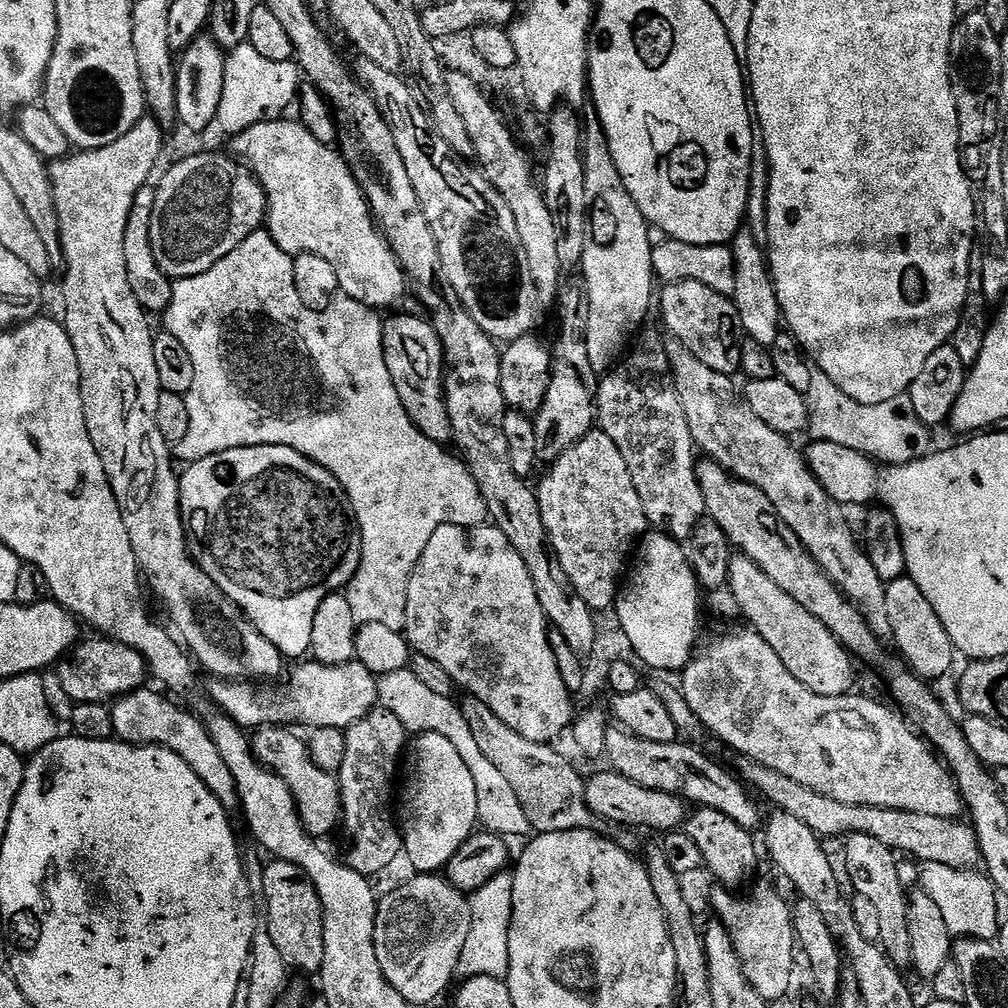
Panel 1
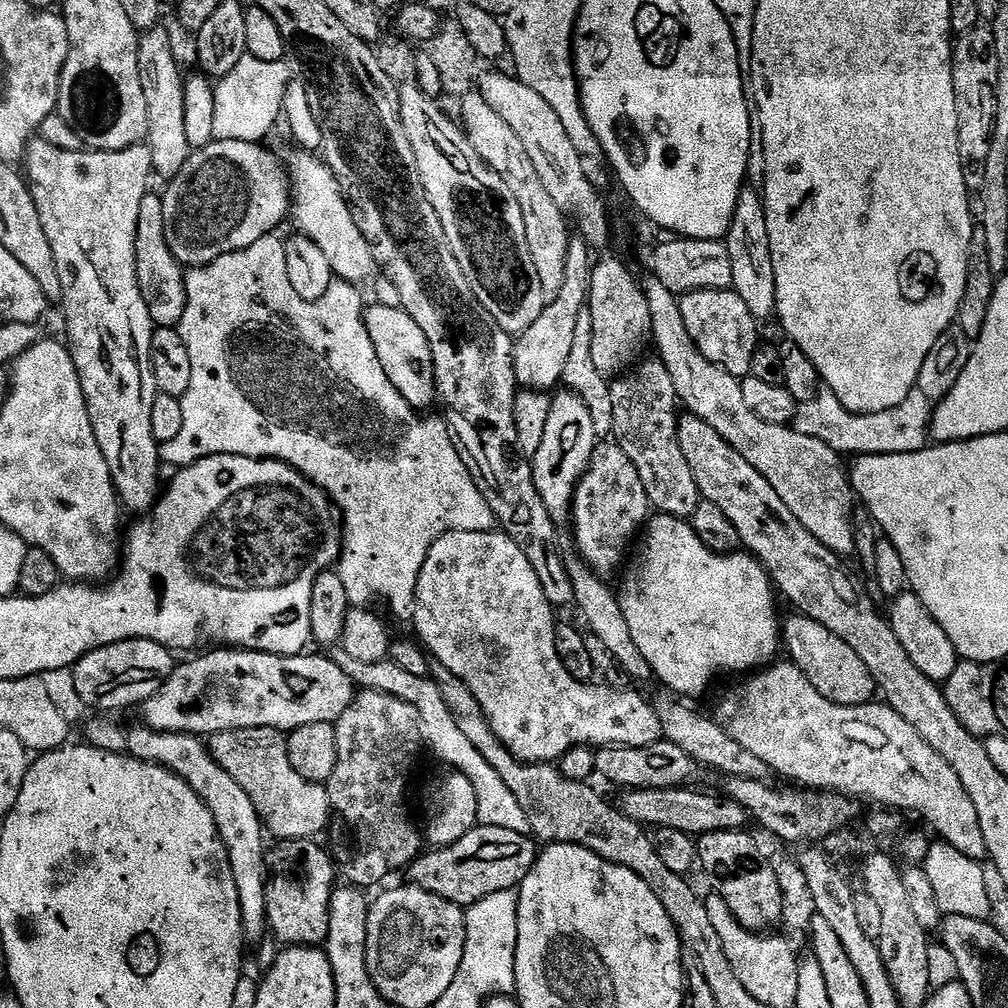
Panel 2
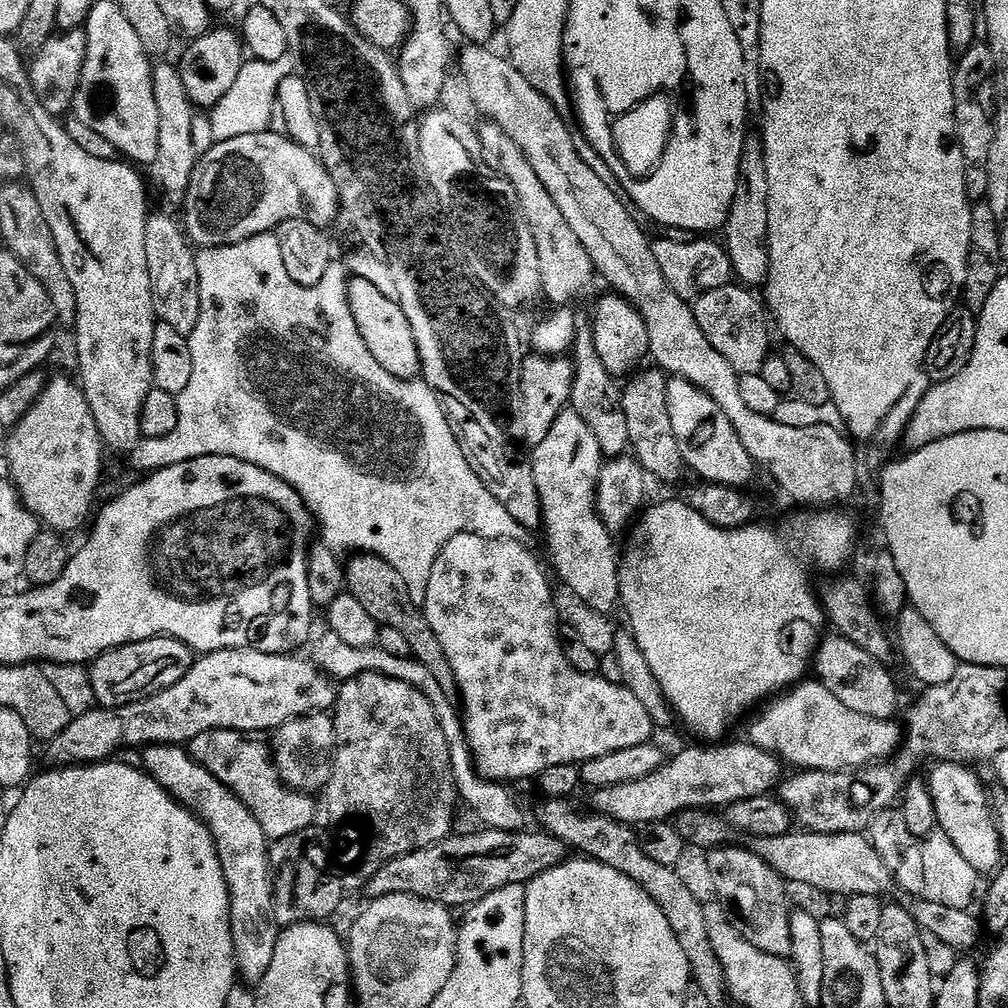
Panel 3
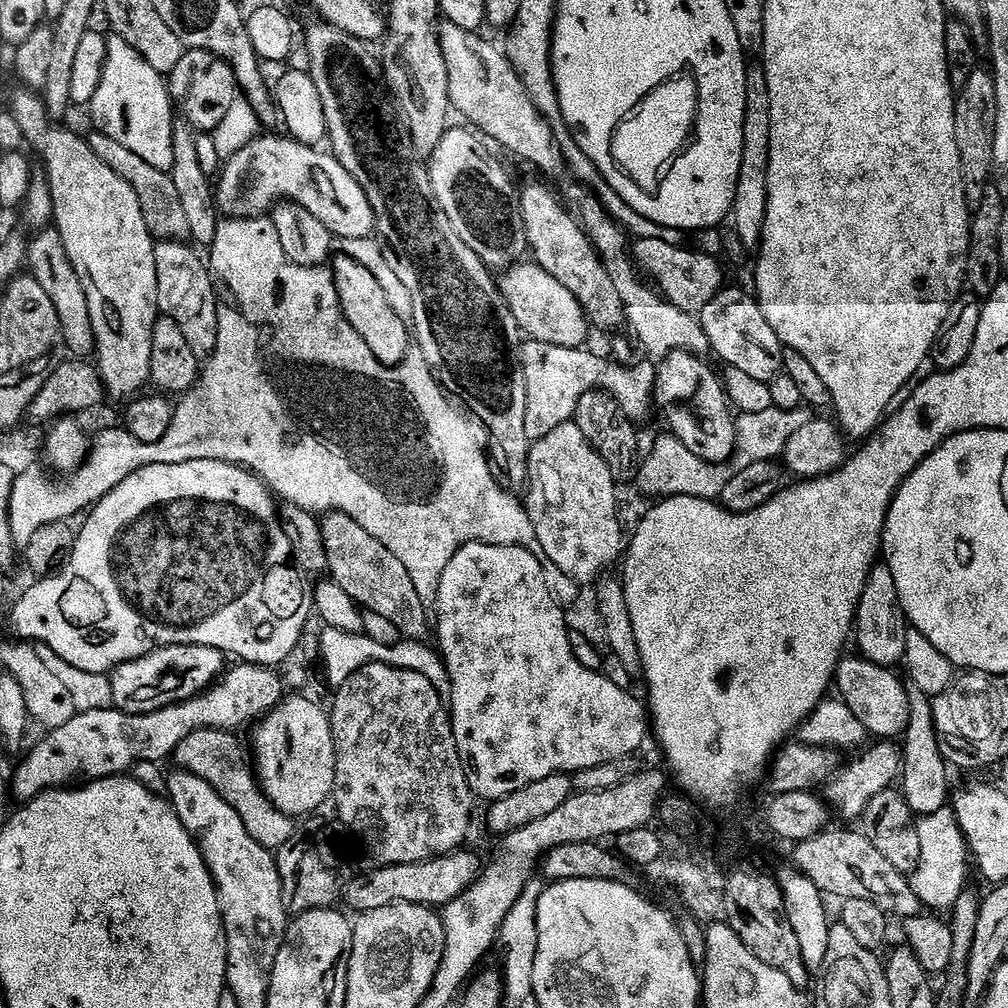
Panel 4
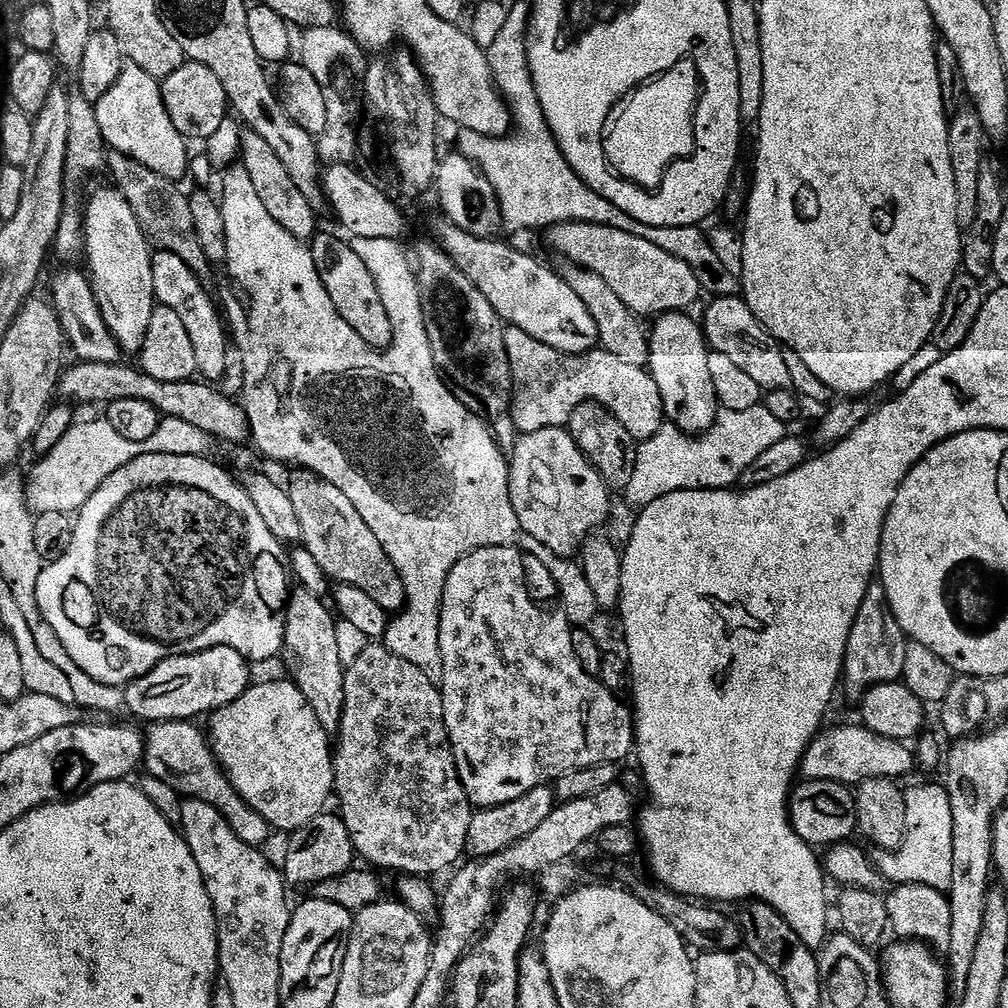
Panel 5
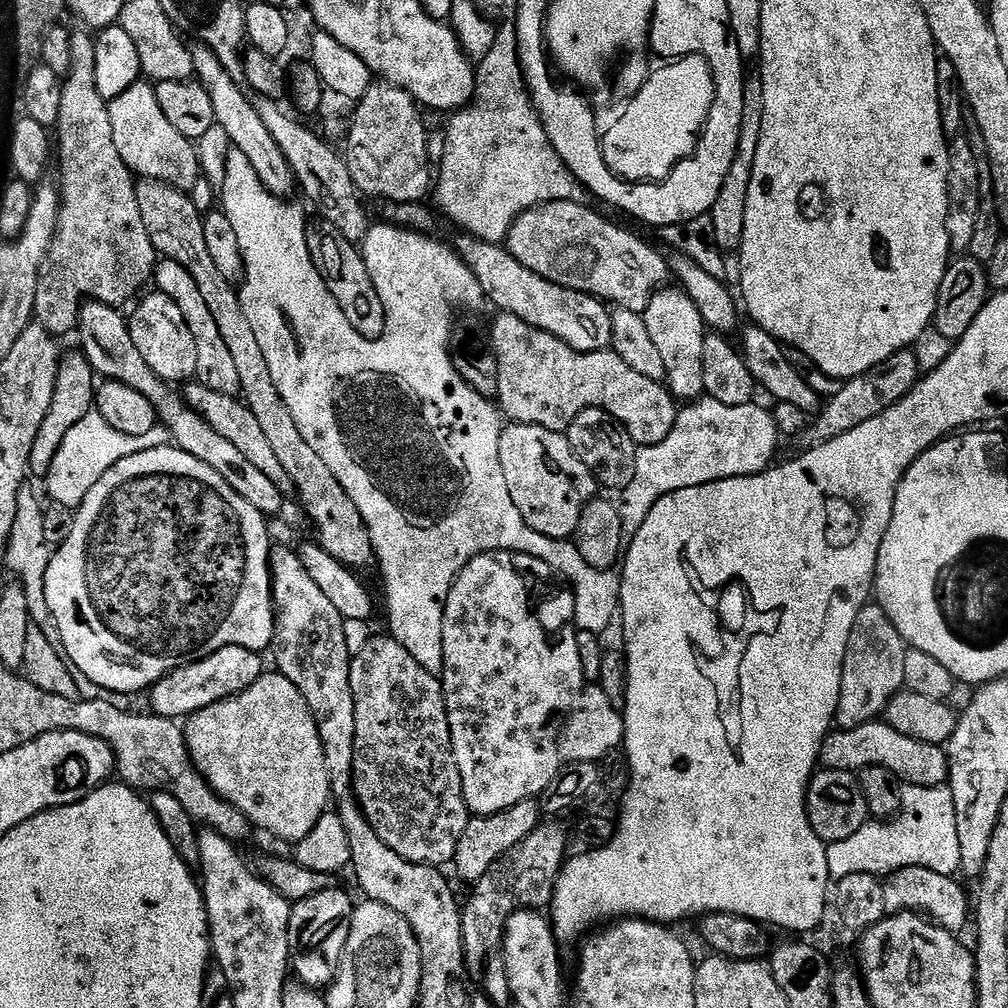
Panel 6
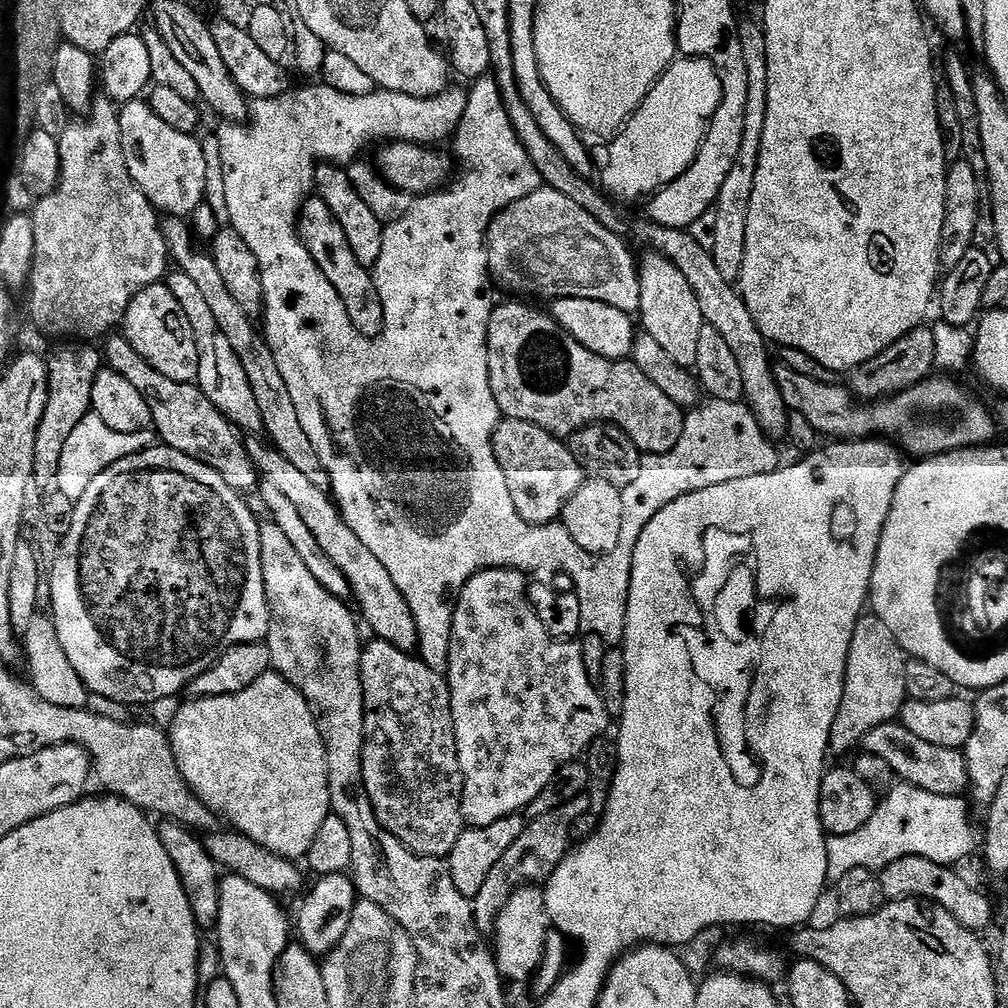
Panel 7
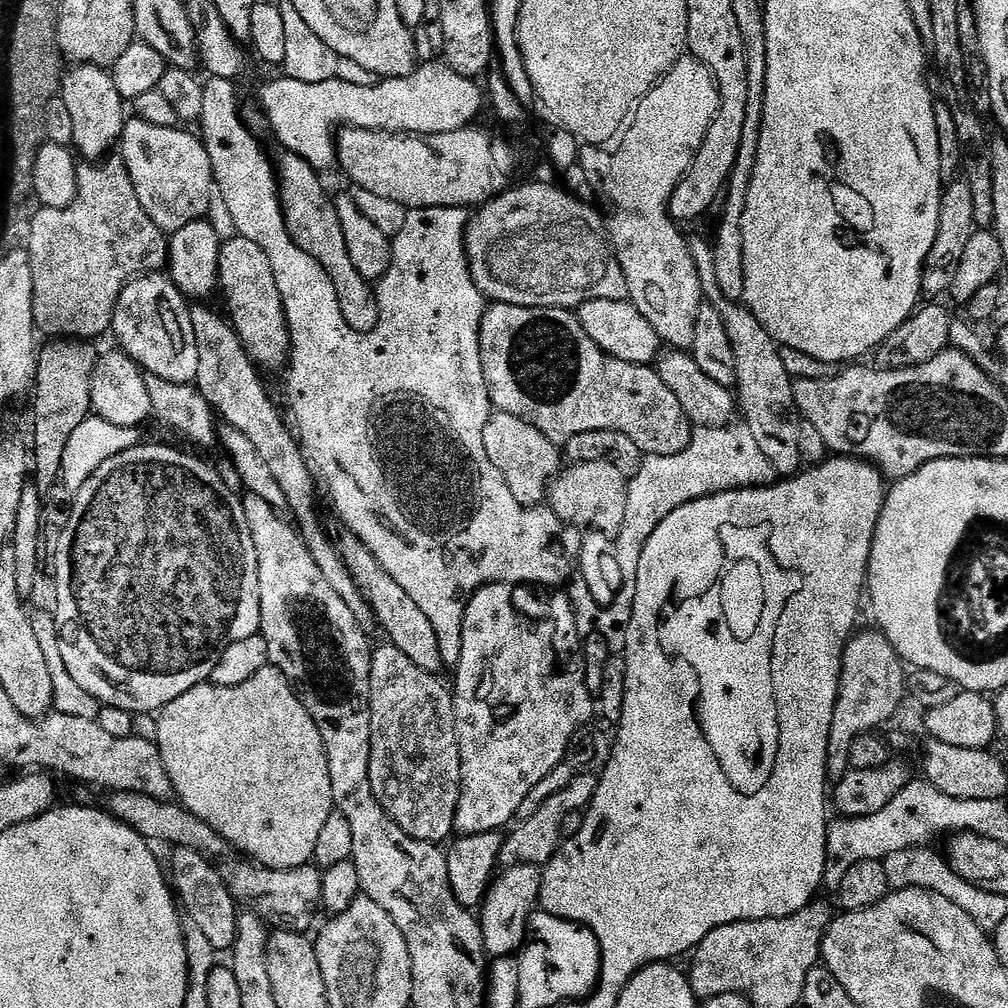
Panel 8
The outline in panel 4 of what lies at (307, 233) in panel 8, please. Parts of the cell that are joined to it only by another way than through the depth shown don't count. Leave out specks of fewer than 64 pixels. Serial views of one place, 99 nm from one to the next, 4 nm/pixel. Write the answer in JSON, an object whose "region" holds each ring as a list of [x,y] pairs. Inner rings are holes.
{"region":[[[338,256],[331,261],[330,267],[344,317],[350,322],[350,326],[354,326],[362,342],[370,346],[370,354],[374,354],[378,362],[391,365],[401,364],[410,355],[410,349],[408,349],[410,328],[405,317],[396,313],[394,306],[388,301],[386,290],[382,290],[378,278],[374,278],[374,274],[366,270],[363,259],[356,257],[355,260],[352,256]]]}

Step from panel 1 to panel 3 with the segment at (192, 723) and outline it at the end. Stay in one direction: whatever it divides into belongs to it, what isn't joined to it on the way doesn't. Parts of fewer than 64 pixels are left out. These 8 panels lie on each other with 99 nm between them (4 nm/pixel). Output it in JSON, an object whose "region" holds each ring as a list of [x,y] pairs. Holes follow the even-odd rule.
{"region":[[[149,744],[143,749],[143,771],[158,782],[166,791],[172,793],[175,800],[180,801],[188,811],[193,812],[210,830],[214,838],[214,846],[218,850],[218,858],[222,862],[222,874],[226,878],[226,886],[230,894],[230,918],[232,919],[232,933],[234,934],[234,954],[236,955],[236,971],[239,979],[248,986],[258,986],[262,978],[266,978],[266,970],[270,970],[270,961],[274,959],[274,946],[278,946],[282,928],[276,923],[274,914],[274,898],[272,897],[272,865],[268,863],[270,841],[265,836],[262,826],[258,826],[258,818],[250,814],[248,807],[210,770],[206,770],[197,762],[187,747],[178,744]]]}

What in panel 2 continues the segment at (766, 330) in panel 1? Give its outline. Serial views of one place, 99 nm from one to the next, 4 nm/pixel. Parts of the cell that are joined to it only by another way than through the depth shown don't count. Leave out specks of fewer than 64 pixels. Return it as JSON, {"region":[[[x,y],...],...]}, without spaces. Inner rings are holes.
{"region":[[[746,186],[738,194],[738,206],[734,210],[732,224],[728,227],[726,237],[730,254],[730,274],[732,275],[731,291],[742,298],[746,310],[758,322],[772,320],[776,310],[776,287],[774,272],[770,258],[770,240],[766,234],[766,218],[764,217],[764,197],[752,186]]]}

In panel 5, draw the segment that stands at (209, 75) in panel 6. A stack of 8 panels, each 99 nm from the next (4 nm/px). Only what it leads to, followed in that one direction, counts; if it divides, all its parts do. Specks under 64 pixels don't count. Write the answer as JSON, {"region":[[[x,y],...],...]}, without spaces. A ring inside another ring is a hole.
{"region":[[[245,131],[242,136],[242,166],[250,174],[250,182],[254,182],[254,190],[258,190],[258,198],[270,210],[270,216],[299,240],[311,241],[317,235],[316,212],[313,201],[308,199],[307,194],[290,178],[290,170],[282,166],[282,158],[274,154],[274,149],[260,137],[257,132]]]}

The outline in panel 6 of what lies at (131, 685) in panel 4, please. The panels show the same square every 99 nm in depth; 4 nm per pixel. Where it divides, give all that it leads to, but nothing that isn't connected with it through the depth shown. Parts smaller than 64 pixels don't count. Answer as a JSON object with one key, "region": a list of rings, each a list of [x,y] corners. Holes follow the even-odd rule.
{"region":[[[231,644],[210,654],[205,660],[174,670],[151,688],[151,711],[155,715],[165,716],[167,720],[179,721],[181,718],[193,716],[198,710],[206,710],[206,706],[214,706],[237,696],[242,690],[254,686],[254,682],[258,682],[258,678],[264,675],[264,658],[254,650]]]}

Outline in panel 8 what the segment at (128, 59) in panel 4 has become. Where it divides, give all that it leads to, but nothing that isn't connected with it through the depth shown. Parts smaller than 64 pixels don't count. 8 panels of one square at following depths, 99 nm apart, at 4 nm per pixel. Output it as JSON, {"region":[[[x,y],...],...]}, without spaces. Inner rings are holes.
{"region":[[[132,118],[125,123],[124,133],[118,141],[119,155],[124,158],[124,164],[134,182],[134,190],[138,190],[138,202],[142,202],[142,210],[146,210],[146,214],[150,214],[152,221],[166,234],[182,230],[182,226],[190,226],[190,222],[195,220],[205,219],[210,198],[214,194],[212,167],[203,139],[199,135],[191,136],[188,132],[180,131],[179,127],[150,126],[150,122]]]}

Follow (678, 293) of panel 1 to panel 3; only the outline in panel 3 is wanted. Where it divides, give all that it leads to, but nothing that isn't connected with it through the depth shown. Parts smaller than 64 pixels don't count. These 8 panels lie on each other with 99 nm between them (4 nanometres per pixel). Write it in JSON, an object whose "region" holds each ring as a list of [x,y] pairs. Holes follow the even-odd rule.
{"region":[[[729,282],[718,290],[702,294],[694,301],[696,321],[698,326],[702,326],[702,334],[706,334],[710,346],[714,346],[714,350],[718,350],[718,354],[722,354],[722,358],[726,358],[726,362],[730,362],[730,366],[734,366],[740,376],[759,374],[770,354],[766,308],[761,297],[759,300],[752,292],[755,291],[739,283]]]}

